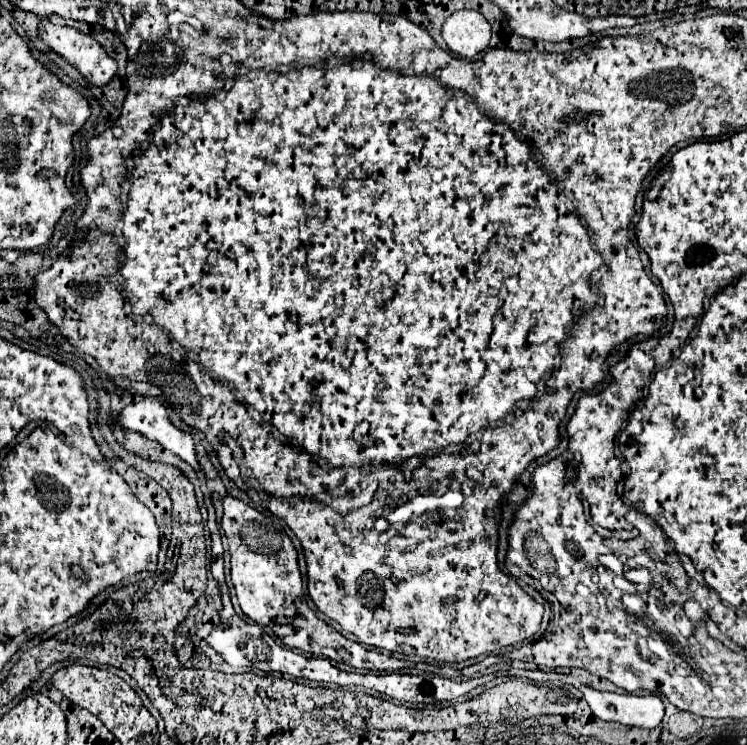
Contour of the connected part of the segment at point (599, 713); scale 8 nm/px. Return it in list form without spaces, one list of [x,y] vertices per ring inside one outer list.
[[[568,675],[568,684],[583,691],[593,715],[603,721],[617,721],[621,725],[655,729],[665,715],[665,705],[657,695],[595,691],[575,680],[572,675]]]

